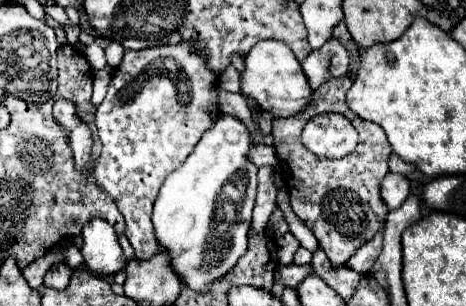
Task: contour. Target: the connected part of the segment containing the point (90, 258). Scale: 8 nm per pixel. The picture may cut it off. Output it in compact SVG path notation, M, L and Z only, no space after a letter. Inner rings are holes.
M91 219L83 227L83 257L85 265L97 275L115 275L123 271L127 259L117 241L113 227L103 219Z

